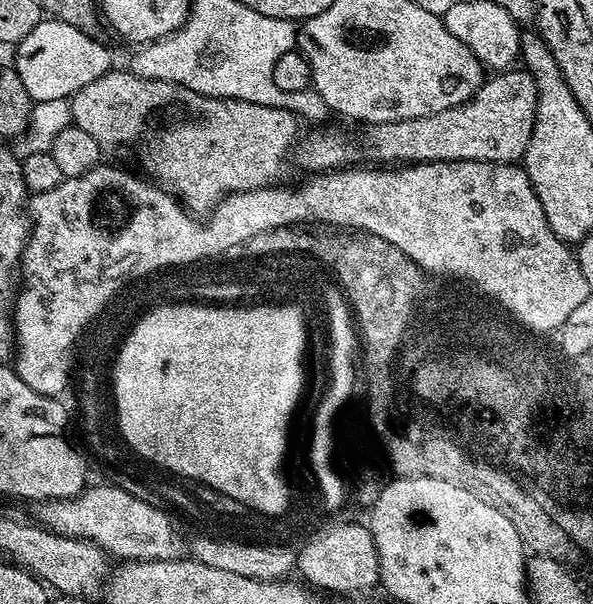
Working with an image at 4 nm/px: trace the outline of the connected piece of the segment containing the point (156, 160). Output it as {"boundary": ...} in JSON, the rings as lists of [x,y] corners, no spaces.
{"boundary":[[[114,68],[109,73],[99,76],[99,80],[91,80],[91,84],[87,84],[87,88],[83,88],[78,94],[73,95],[69,102],[72,125],[87,132],[92,139],[98,142],[102,151],[105,152],[109,152],[109,150],[121,150],[124,146],[133,146],[137,142],[137,162],[142,166],[140,169],[150,179],[156,180],[160,185],[164,186],[190,214],[194,216],[208,215],[217,207],[217,203],[227,197],[227,195],[234,194],[235,192],[243,192],[244,190],[263,189],[265,186],[274,185],[280,179],[277,177],[284,172],[285,161],[287,163],[290,161],[291,151],[294,149],[295,143],[299,138],[299,133],[297,134],[297,122],[299,123],[299,118],[293,111],[275,108],[274,106],[264,106],[263,104],[251,104],[247,100],[212,98],[211,96],[200,94],[191,88],[180,86],[174,82],[164,82],[163,80],[155,80],[154,78],[140,78],[139,75],[130,72],[128,69],[125,70]]]}

